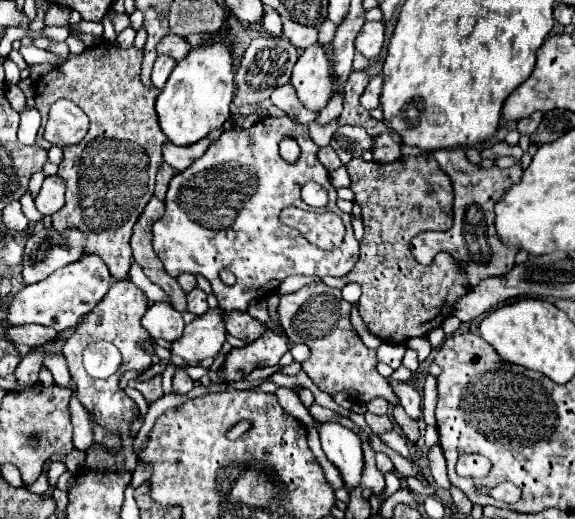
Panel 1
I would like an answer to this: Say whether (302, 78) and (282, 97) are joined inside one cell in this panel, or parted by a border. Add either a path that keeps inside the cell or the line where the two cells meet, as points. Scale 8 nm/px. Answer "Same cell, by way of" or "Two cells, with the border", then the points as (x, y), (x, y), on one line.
Two cells, with the border (290, 83), (294, 86), (294, 91), (297, 91), (298, 99), (301, 100), (301, 102), (307, 108), (310, 108), (310, 111), (320, 111)

